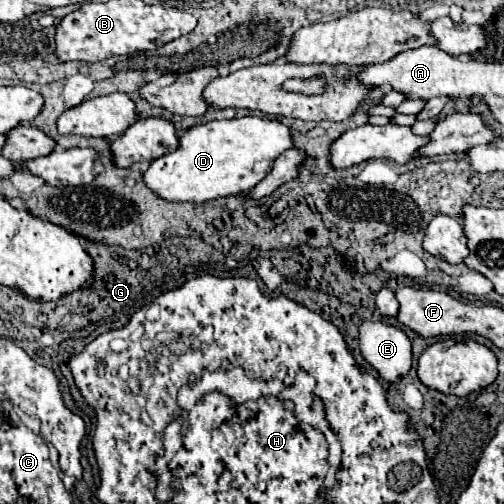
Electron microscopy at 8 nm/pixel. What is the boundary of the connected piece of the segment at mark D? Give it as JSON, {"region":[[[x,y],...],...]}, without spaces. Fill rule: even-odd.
{"region":[[[241,117],[231,121],[211,121],[203,125],[195,125],[189,131],[179,135],[179,147],[173,153],[161,155],[149,163],[149,169],[143,173],[143,183],[149,191],[165,201],[193,201],[205,203],[217,197],[229,197],[251,191],[271,169],[275,157],[279,153],[291,149],[291,133],[281,121],[261,119],[261,117]]]}

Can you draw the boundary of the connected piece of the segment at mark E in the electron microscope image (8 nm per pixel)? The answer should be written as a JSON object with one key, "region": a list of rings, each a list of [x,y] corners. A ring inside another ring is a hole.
{"region":[[[365,321],[359,329],[359,349],[363,359],[377,369],[379,377],[397,385],[411,369],[409,337],[383,321]]]}

